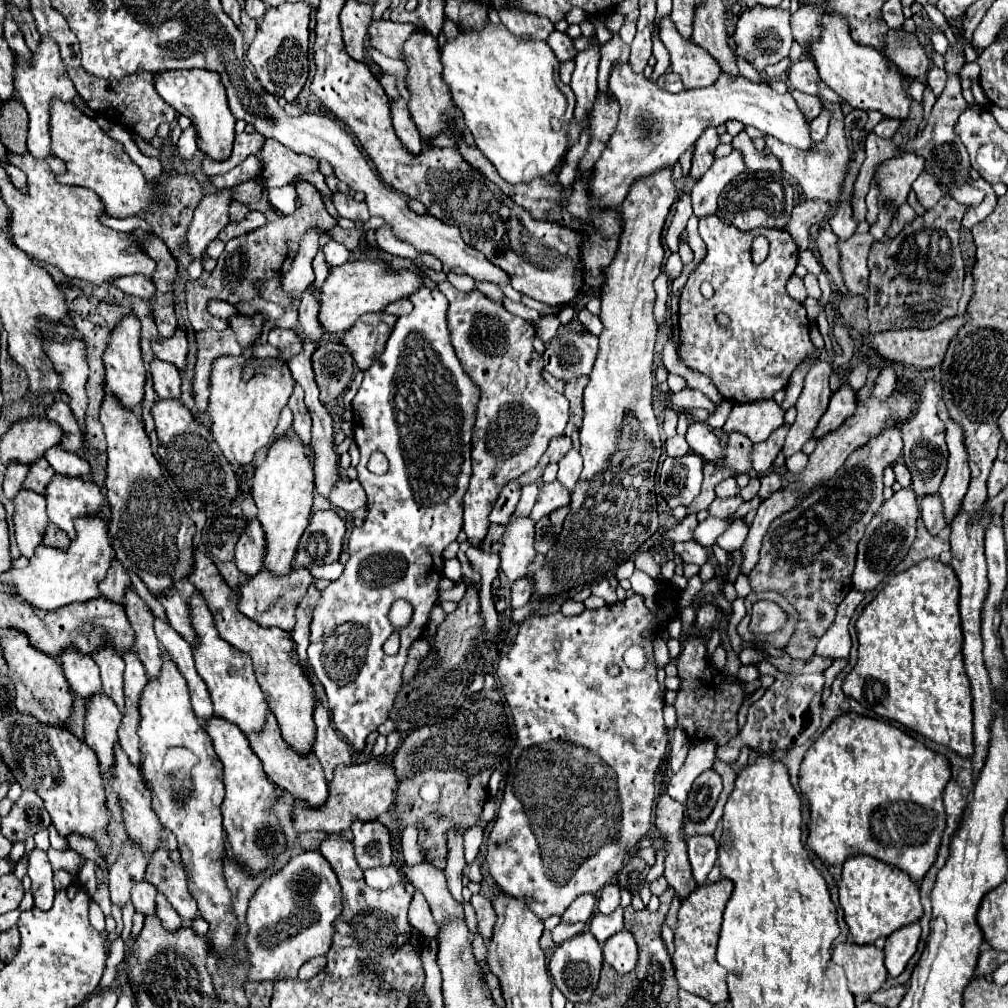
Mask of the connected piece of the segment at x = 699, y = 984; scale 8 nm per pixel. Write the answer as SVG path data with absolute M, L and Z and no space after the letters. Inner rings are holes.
M721 879L717 883L707 883L697 887L691 895L681 901L681 909L677 913L677 929L675 929L675 979L681 989L707 999L709 1003L727 1001L727 971L717 965L715 949L719 941L719 929L723 919L723 909L733 893L733 883L729 879Z

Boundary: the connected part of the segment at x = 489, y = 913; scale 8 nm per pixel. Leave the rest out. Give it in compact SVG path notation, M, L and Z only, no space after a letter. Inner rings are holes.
M473 895L471 897L471 905L475 909L475 915L477 915L477 929L479 929L479 935L489 941L491 937L491 929L495 925L495 911L491 907L491 901L481 897L481 895Z

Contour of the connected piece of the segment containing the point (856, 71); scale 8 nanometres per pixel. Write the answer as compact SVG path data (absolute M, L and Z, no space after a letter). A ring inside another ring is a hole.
M827 11L821 19L821 27L823 27L821 39L813 41L805 49L809 59L813 59L815 63L819 77L853 109L863 109L863 111L877 109L885 117L905 119L909 115L911 97L903 91L899 69L889 65L887 57L881 51L855 43L849 33L847 21L839 13Z

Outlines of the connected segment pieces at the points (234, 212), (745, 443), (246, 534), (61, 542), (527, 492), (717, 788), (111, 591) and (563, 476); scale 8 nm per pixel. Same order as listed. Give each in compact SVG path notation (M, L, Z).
M233 201L231 207L229 207L229 219L231 219L231 221L241 221L247 213L249 213L249 207L245 207L245 205L239 203L239 201Z
M731 433L725 447L727 469L739 469L739 473L751 471L751 439L741 433Z
M249 517L247 521L249 523L235 545L235 563L239 571L243 571L247 577L253 577L263 567L265 541L259 521L255 517Z
M49 523L47 529L45 529L45 535L43 535L43 545L49 545L49 547L67 547L69 545L69 537L67 533L63 533L57 525Z
M531 483L531 485L525 485L523 487L523 493L521 493L521 501L517 505L517 513L523 515L523 513L531 513L533 505L535 505L535 499L537 499L537 493L539 493L539 487L537 483Z
M713 769L701 773L693 781L693 787L685 801L689 819L693 823L705 823L719 799L719 793L721 793L721 777Z
M113 561L105 581L99 583L99 589L101 589L101 595L115 601L115 603L121 603L123 599L123 593L125 589L131 585L129 581L129 575L125 573L125 567L119 563L119 561Z
M571 449L571 453L565 455L565 459L559 461L559 473L557 473L557 479L563 481L563 485L573 491L577 479L579 479L579 473L581 473L581 467L583 467L583 461L581 461L581 455L577 449Z

